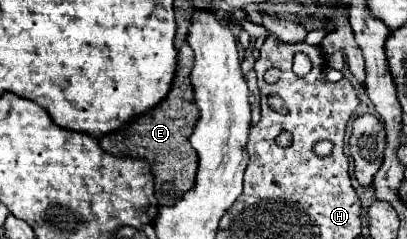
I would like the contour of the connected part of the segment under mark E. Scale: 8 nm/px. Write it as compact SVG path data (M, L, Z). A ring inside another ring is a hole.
M184 39L182 47L178 49L176 75L166 99L160 101L156 107L148 109L144 115L132 119L124 127L98 139L102 149L106 149L108 153L122 157L142 157L150 161L156 185L156 199L162 199L162 205L174 205L174 201L178 201L178 197L182 197L182 193L186 193L186 189L194 185L194 173L198 167L196 151L188 141L194 121L198 119L194 91L190 89L190 65L194 65L194 51L188 45L188 39Z

